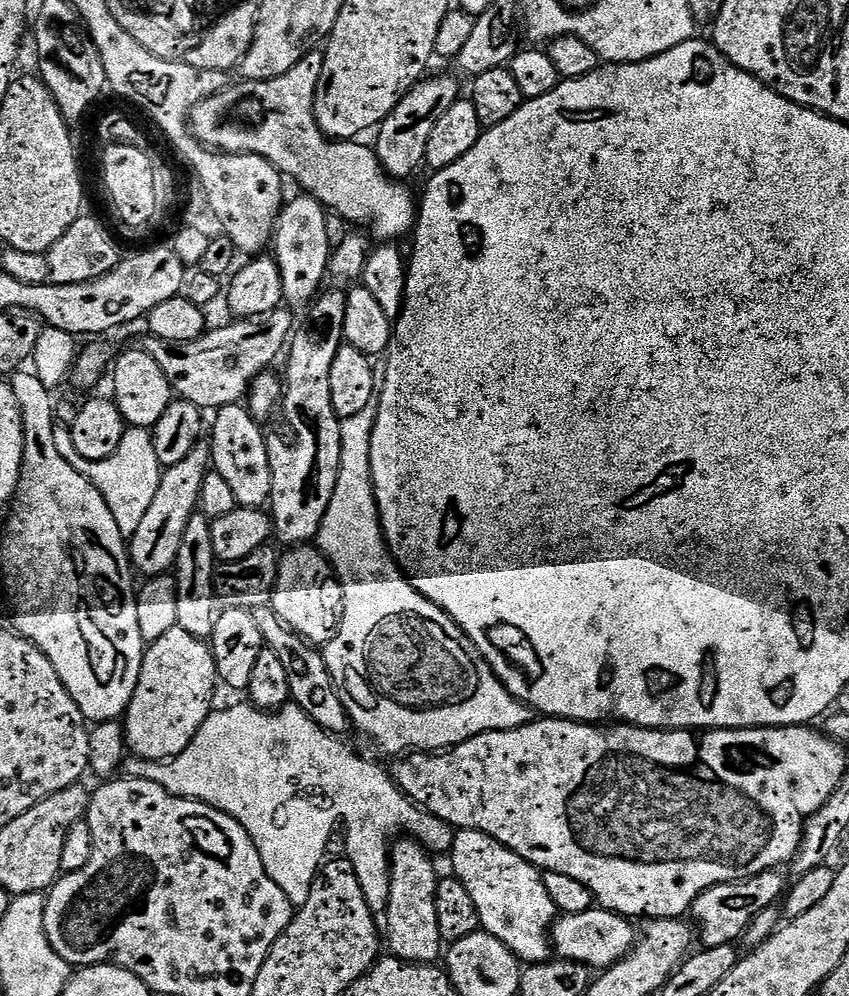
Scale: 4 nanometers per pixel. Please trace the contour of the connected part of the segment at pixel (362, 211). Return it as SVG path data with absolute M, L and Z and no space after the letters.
M313 50L304 57L303 60L298 61L292 69L286 74L282 74L278 78L273 80L245 80L241 79L240 84L233 86L224 87L221 92L214 94L210 98L206 98L201 104L197 104L192 110L190 117L190 130L192 134L200 141L201 144L207 146L209 149L215 150L217 152L222 152L225 154L247 154L250 156L261 156L270 161L276 169L278 169L281 174L287 174L293 176L298 183L301 184L303 191L307 195L313 196L315 200L319 200L321 204L324 205L325 209L342 214L346 219L356 226L364 226L360 224L369 224L372 227L371 235L377 236L380 242L396 242L399 236L404 236L413 231L416 227L416 221L418 219L418 200L417 197L412 197L412 192L407 188L407 183L401 182L399 179L393 178L384 171L383 165L380 164L380 159L376 157L375 151L371 147L368 148L364 142L353 142L350 140L329 140L327 136L324 135L323 130L318 126L316 121L316 105L314 103L314 97L317 88L320 87L322 83L322 77L324 75L324 52L320 50Z

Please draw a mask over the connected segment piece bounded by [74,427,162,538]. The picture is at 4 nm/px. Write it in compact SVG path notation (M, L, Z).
M147 428L125 429L114 455L101 461L86 459L84 464L76 464L74 470L83 474L102 494L106 506L110 506L110 514L114 514L114 522L118 522L118 530L126 538L132 537L134 530L138 530L146 510L150 510L154 494L158 494L162 465L154 451L151 431Z

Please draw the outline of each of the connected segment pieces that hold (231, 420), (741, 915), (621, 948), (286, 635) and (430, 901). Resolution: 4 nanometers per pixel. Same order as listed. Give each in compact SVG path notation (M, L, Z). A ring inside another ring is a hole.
M243 403L227 404L215 409L216 421L212 424L211 467L234 490L234 498L241 508L263 509L269 503L272 494L270 482L270 458L268 440L262 429L261 421L252 415Z
M773 870L751 876L748 880L735 880L714 886L697 898L690 909L690 916L696 919L695 931L698 933L704 948L735 945L743 937L750 922L758 914L777 903L776 899L783 897L786 892L783 871Z
M594 906L582 914L561 915L552 925L550 939L557 957L587 964L592 970L607 970L624 959L638 943L637 929L632 929L633 921L627 916L619 916L606 908Z
M271 606L255 609L254 615L258 622L258 630L262 630L265 645L278 654L278 659L290 677L290 700L297 704L307 716L311 716L317 726L329 734L344 734L350 728L348 711L344 708L344 697L336 683L332 681L330 670L324 661L323 651L317 645L308 643L303 636L299 636L288 624L278 618L278 614Z
M400 838L393 843L390 853L390 894L388 895L388 932L386 928L386 948L393 956L404 960L408 964L436 964L441 959L442 941L440 938L440 927L438 926L438 910L436 909L436 864L432 860L427 848L415 838Z

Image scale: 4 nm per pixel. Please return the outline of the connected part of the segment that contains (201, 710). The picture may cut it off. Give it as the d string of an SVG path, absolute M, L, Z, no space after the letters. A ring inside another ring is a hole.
M181 628L166 630L162 638L147 645L138 686L122 717L124 739L131 755L167 762L182 754L213 711L212 695L216 688L218 677L211 647Z

